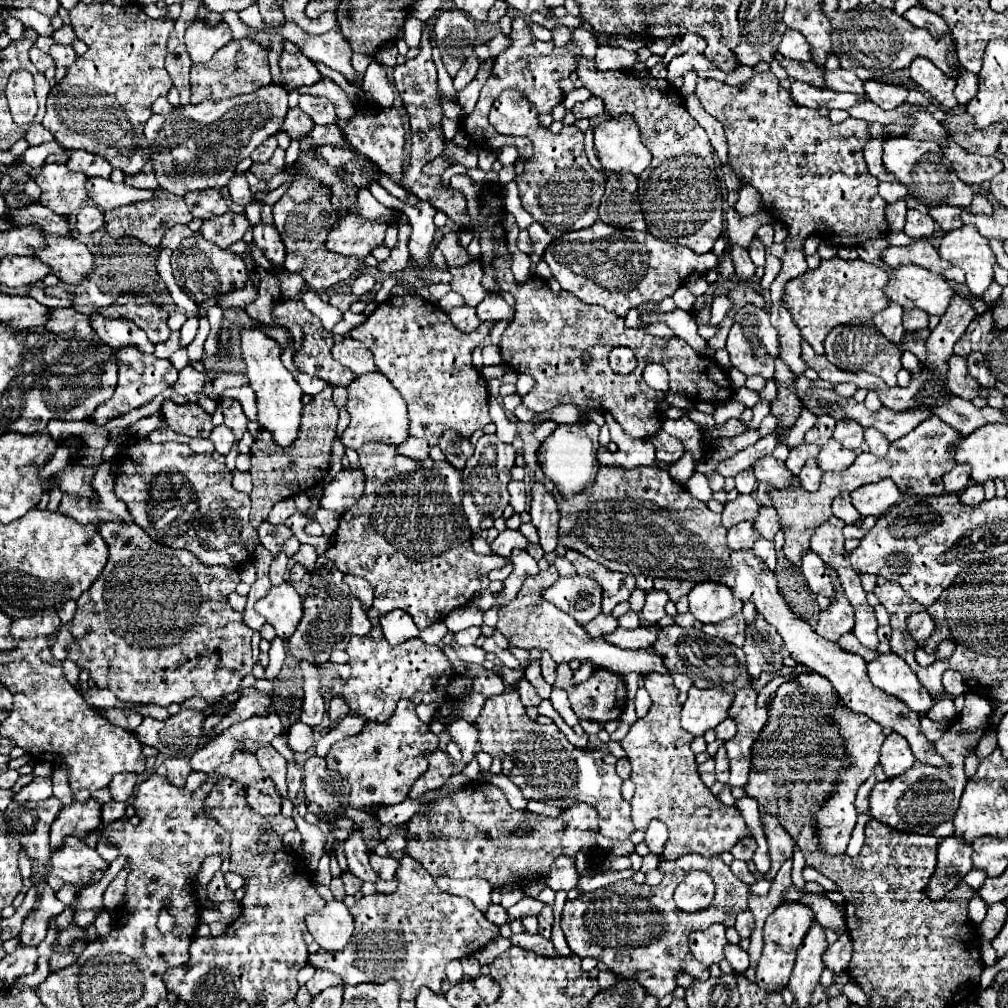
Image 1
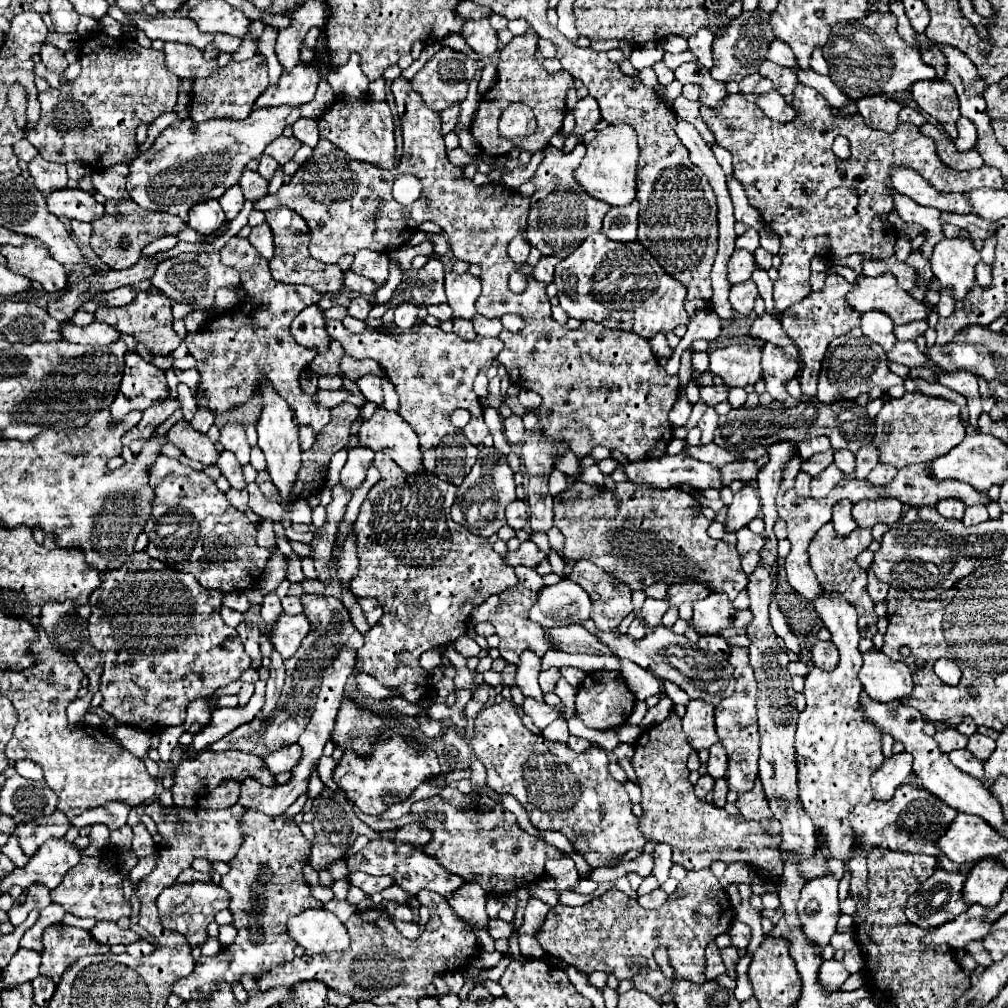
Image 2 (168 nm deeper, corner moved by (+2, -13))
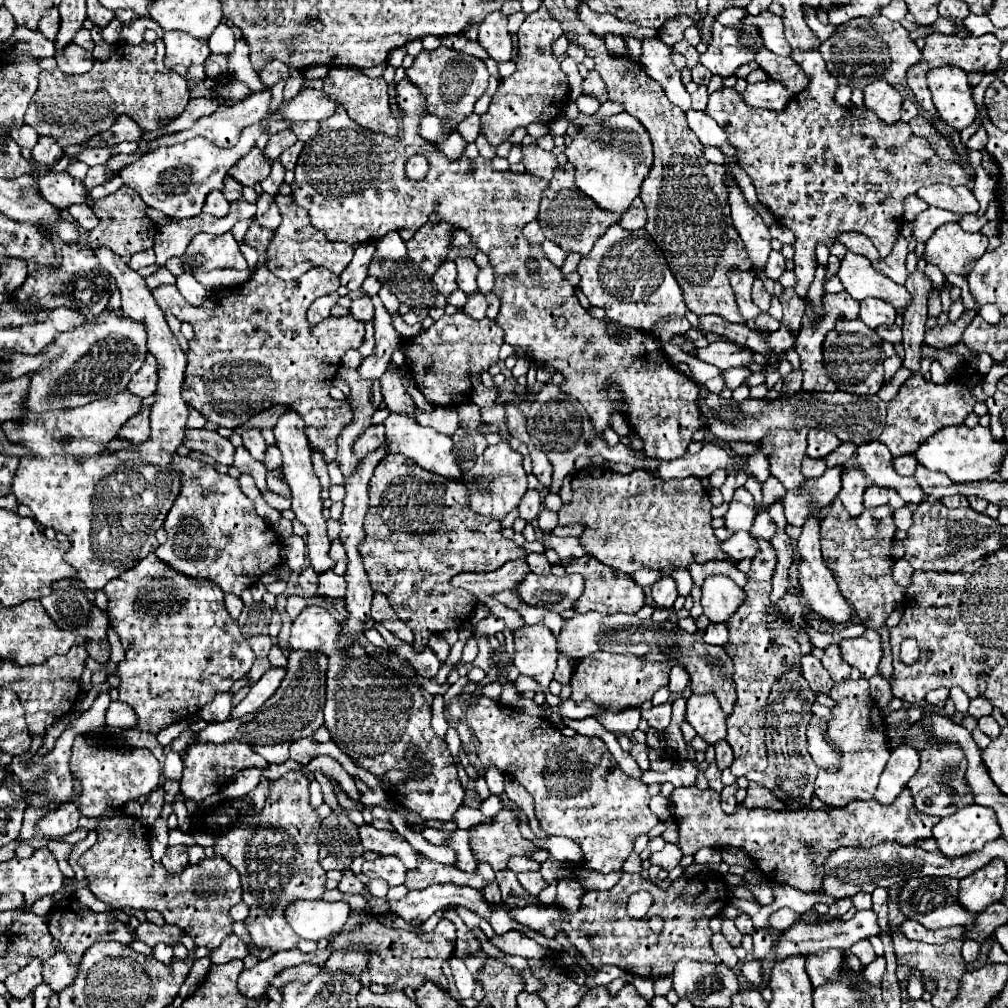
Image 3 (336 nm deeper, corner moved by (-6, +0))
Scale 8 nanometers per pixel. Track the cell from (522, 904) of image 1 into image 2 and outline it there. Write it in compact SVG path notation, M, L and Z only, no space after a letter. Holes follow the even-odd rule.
M493 919L493 923L489 923L489 935L499 939L511 939L511 935L515 933L515 923L507 923L507 921L501 921L501 919Z

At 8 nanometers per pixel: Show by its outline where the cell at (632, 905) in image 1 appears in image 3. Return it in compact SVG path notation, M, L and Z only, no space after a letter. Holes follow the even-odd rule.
M625 872L615 888L607 892L585 892L581 910L577 914L567 916L565 910L559 910L557 906L551 904L541 908L539 906L511 908L511 918L517 924L523 924L525 928L543 934L545 938L555 938L559 930L565 930L569 942L597 970L601 970L607 964L613 964L625 972L643 978L659 978L669 976L673 972L675 962L681 958L721 964L721 958L717 958L717 954L713 954L713 948L709 948L709 938L713 934L709 928L709 920L725 908L725 900L729 900L729 896L727 886L721 878L683 876L675 880L669 890L661 890L653 882L641 878L639 874ZM637 890L647 890L655 898L647 916L641 920L629 918L627 914L627 898ZM653 916L659 916L663 920L663 930L659 934L651 932L647 924L649 918Z

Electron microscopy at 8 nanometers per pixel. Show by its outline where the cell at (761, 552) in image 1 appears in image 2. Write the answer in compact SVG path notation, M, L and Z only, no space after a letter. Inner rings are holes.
M749 553L749 555L745 555L745 557L741 559L741 567L743 567L743 571L745 571L747 575L751 575L759 565L761 565L761 555L759 555L759 553Z

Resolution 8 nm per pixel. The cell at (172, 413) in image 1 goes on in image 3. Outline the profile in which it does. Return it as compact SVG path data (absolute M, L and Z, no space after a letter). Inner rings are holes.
M187 430L185 436L185 446L193 452L203 452L207 456L211 456L215 462L231 466L233 464L233 454L235 454L235 446L219 436L215 430Z

